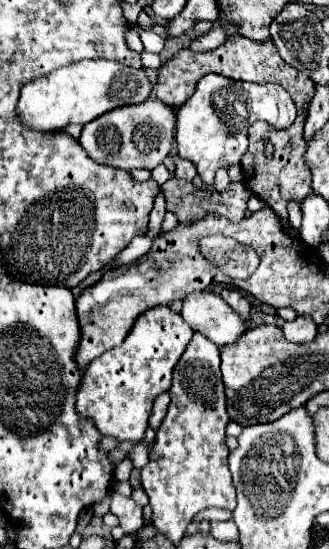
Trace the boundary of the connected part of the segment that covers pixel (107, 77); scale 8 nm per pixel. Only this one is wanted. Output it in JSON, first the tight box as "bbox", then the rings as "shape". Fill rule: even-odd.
{"bbox":[17,59,153,131],"shape":[[[85,59],[55,69],[53,73],[23,85],[17,105],[17,115],[23,125],[41,131],[63,129],[69,123],[85,125],[111,109],[125,105],[139,105],[147,101],[151,89],[153,89],[153,79],[145,73],[145,69],[135,69],[105,59]]]}

